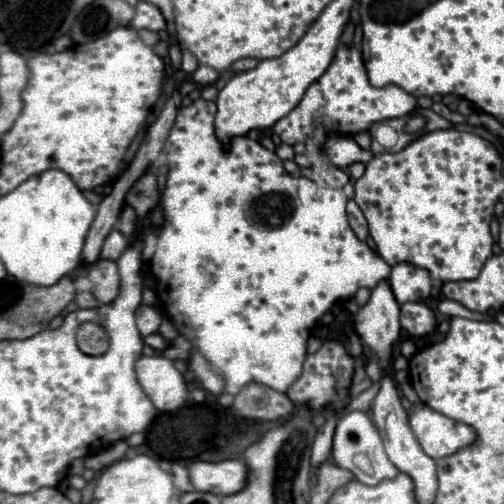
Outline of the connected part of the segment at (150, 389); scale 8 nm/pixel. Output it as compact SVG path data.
M140 356L136 362L136 376L142 390L160 412L178 410L186 398L188 388L174 360L164 356Z

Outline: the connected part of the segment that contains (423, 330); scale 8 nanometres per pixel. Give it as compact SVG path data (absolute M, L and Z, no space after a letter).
M406 302L400 312L400 324L410 336L424 336L436 330L436 316L422 302Z

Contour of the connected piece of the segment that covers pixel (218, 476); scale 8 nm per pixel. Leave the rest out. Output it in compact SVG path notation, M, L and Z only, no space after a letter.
M242 460L222 462L192 462L188 464L190 484L198 492L212 492L216 496L230 496L246 486L246 464Z

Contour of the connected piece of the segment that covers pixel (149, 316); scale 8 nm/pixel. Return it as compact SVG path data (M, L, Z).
M142 304L142 306L136 310L136 322L138 322L140 334L142 334L142 336L150 336L150 334L158 332L160 322L162 322L162 314L160 314L160 310Z

